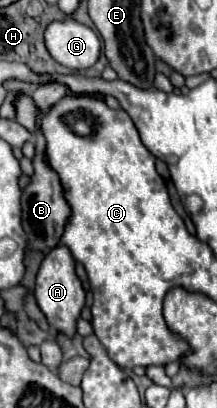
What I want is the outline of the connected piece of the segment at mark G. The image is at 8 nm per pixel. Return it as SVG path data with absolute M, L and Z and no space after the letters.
M75 19L51 23L45 31L45 45L55 61L73 71L85 71L101 57L101 41L95 31Z

